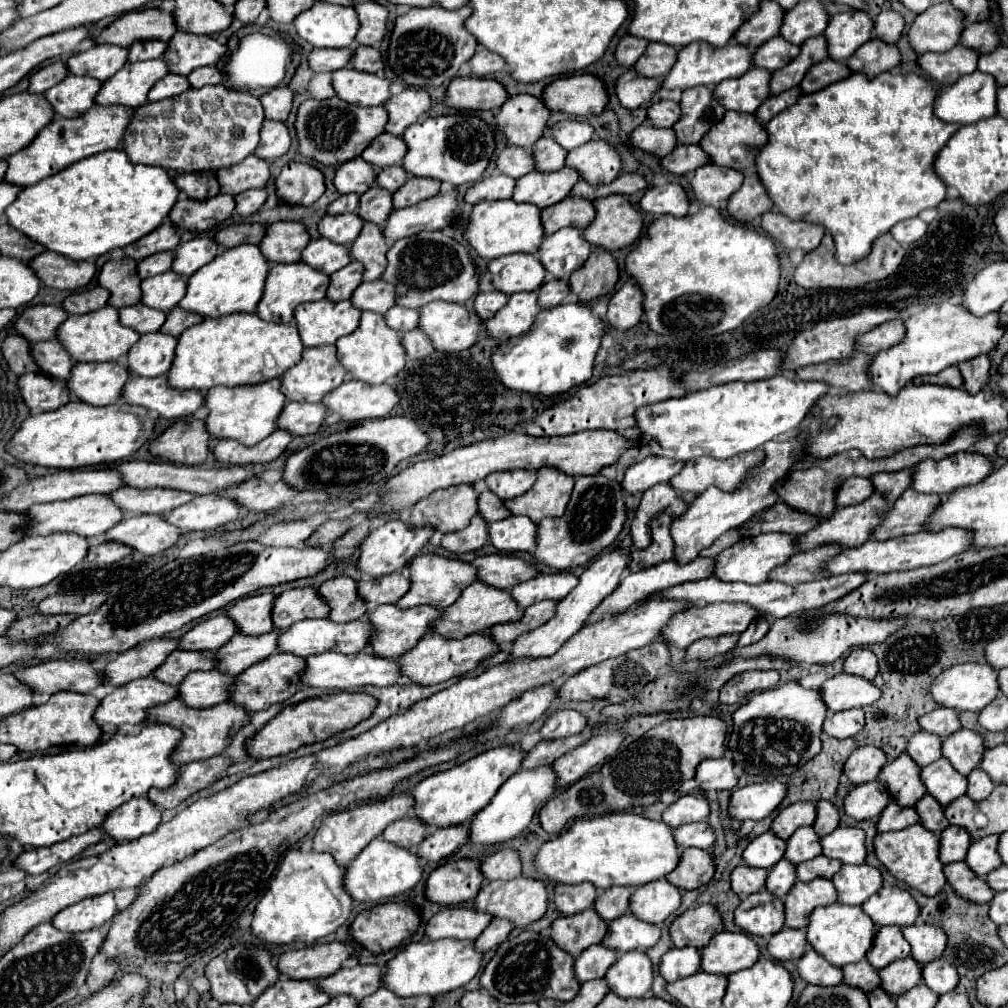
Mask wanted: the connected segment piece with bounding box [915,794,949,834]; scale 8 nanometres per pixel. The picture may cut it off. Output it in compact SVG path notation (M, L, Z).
M925 794L925 796L915 804L915 808L917 808L917 812L919 812L919 816L921 816L921 824L925 824L925 828L941 834L941 832L949 826L947 818L945 818L945 814L943 814L943 806L941 806L933 796Z

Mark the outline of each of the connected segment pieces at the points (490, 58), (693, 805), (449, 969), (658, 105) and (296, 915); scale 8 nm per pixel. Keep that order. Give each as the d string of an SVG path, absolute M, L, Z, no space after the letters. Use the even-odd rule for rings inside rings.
M477 48L475 56L471 60L469 60L469 66L471 66L473 76L491 76L491 74L503 72L507 68L505 60L501 56L497 56L491 50L485 50L485 48ZM477 58L479 58L479 62L477 62ZM471 60L475 60L475 64Z
M687 794L665 810L663 822L669 824L671 828L677 828L677 826L687 824L687 822L707 820L709 812L711 812L711 806L709 806L709 800L705 796Z
M443 938L411 942L383 968L383 986L397 996L439 996L471 982L481 968L481 960L483 952L475 950L475 940Z
M659 100L649 106L649 122L657 128L671 128L681 116L681 108L673 100Z
M311 848L289 850L255 908L253 936L265 944L313 944L335 932L347 922L353 910L353 898L343 888L345 872L347 868L339 866L327 852L313 852Z

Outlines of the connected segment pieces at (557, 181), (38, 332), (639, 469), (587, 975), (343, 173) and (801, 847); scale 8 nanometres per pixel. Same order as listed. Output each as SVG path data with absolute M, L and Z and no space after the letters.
M567 166L557 172L533 170L531 174L517 180L513 200L531 202L531 204L537 204L539 208L545 208L567 198L579 178L581 178L579 172Z
M39 304L25 308L15 328L19 334L23 334L29 342L41 342L41 340L53 340L57 336L57 328L69 318L69 314L61 306L51 304Z
M647 456L645 460L627 468L621 486L625 492L645 492L647 488L669 482L685 464L677 464L673 460L661 460L661 456Z
M603 944L591 946L577 956L575 976L577 976L577 980L581 980L581 984L587 980L603 978L607 974L607 970L617 962L617 958L619 958L619 952L613 948L607 948Z
M359 156L337 168L335 188L341 194L349 194L349 192L363 194L367 188L371 188L375 184L375 178L377 178L375 168Z
M813 826L799 828L789 840L787 840L787 852L785 858L793 864L807 862L821 854L821 838L815 834Z

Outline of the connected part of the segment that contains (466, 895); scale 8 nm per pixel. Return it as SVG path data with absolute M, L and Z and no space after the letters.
M455 860L439 866L427 880L427 898L437 904L455 906L473 900L483 884L481 860Z

